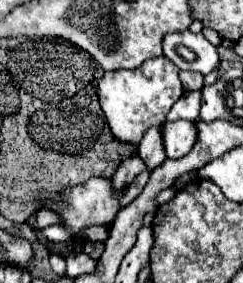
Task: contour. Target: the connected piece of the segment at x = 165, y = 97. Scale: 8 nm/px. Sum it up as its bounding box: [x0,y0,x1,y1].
[99,56,183,144]

